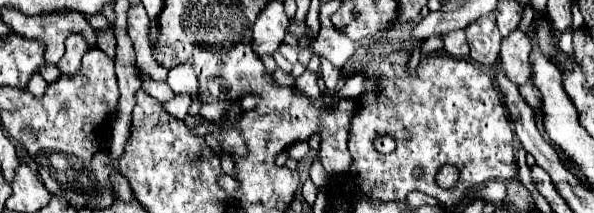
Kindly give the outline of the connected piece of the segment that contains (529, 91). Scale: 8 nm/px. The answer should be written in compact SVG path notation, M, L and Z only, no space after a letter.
M527 83L519 86L519 92L524 100L533 108L538 109L541 107L541 94L538 89L532 84Z

